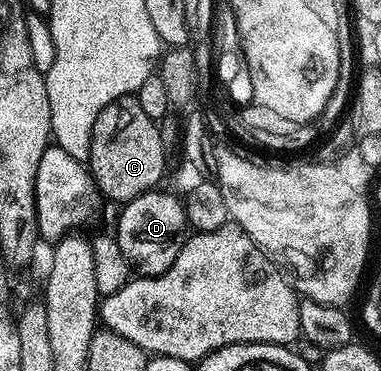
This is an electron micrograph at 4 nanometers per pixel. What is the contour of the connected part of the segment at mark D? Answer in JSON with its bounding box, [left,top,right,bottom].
[116,188,188,275]

